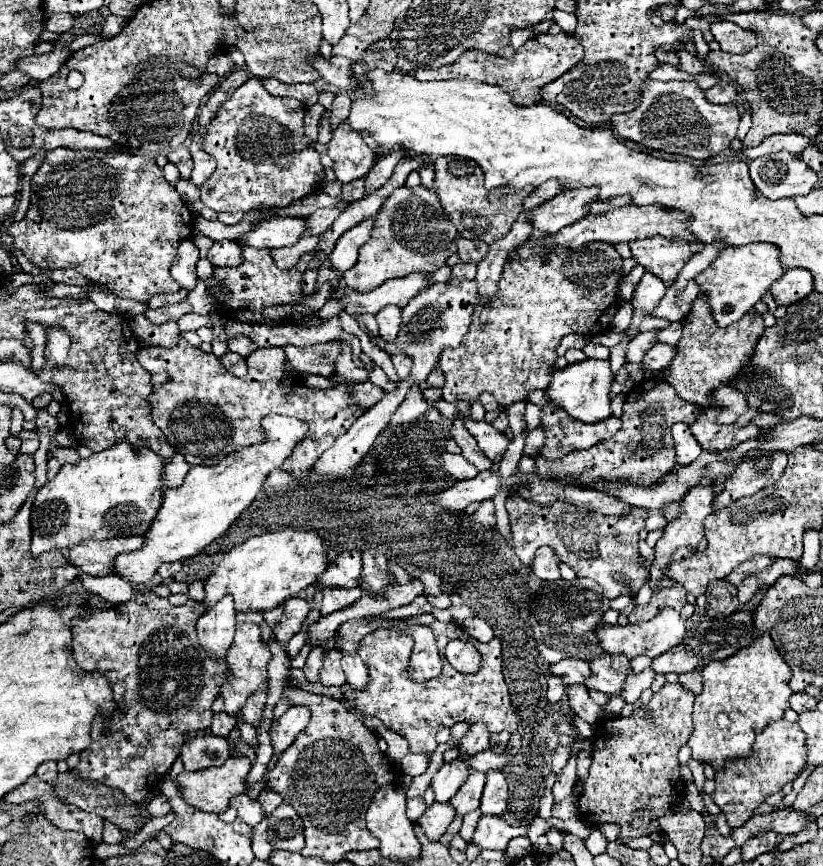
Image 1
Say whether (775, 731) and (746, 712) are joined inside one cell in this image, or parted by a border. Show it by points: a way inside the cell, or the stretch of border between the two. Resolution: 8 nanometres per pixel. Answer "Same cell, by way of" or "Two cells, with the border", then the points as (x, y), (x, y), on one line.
Two cells, with the border (716, 772), (720, 771), (728, 760), (750, 757), (750, 752), (757, 735), (762, 733), (771, 721), (784, 719)

